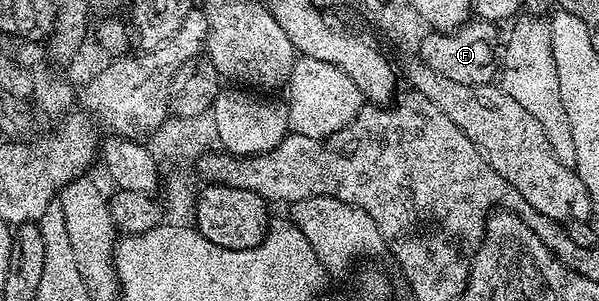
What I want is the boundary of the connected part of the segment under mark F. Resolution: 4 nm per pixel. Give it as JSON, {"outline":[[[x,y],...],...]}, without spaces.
{"outline":[[[478,17],[462,23],[456,31],[431,29],[421,41],[417,55],[425,61],[425,65],[429,65],[429,69],[449,77],[449,81],[457,81],[457,85],[491,83],[497,75],[497,48],[501,43],[499,30],[496,24]]]}

